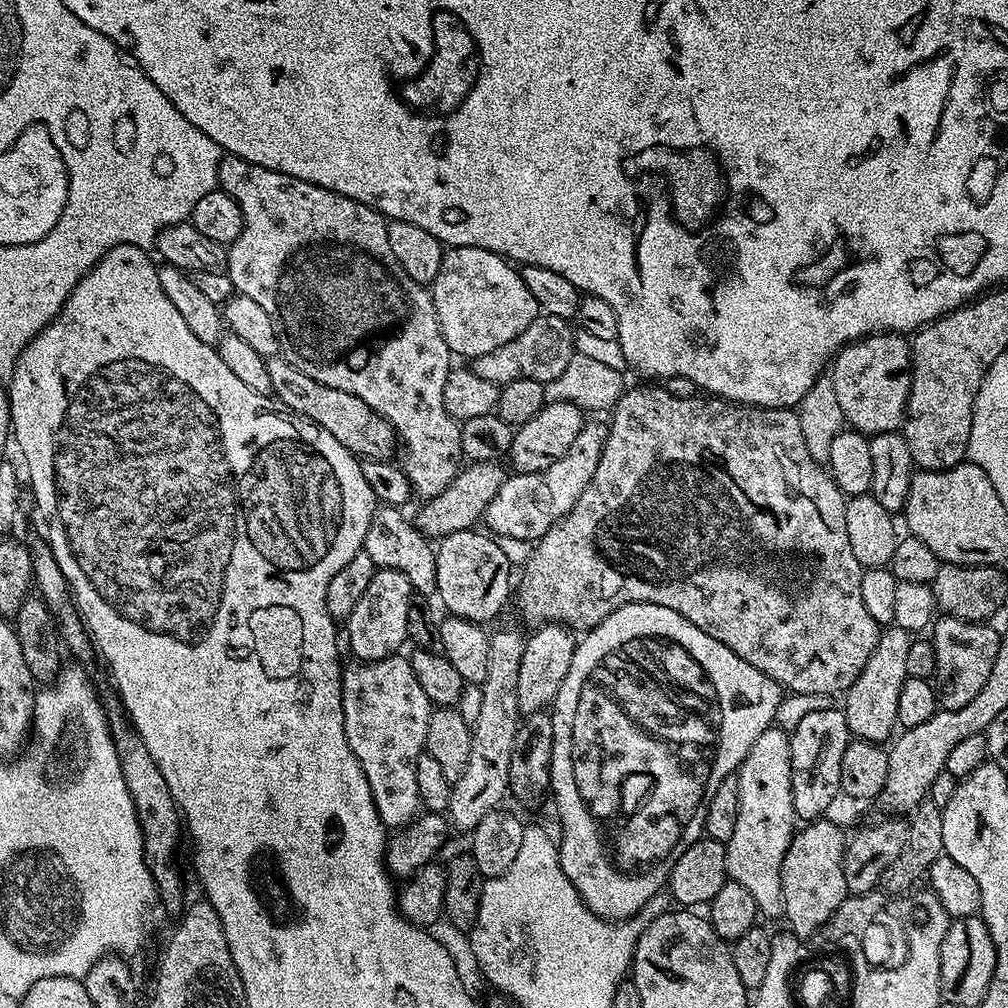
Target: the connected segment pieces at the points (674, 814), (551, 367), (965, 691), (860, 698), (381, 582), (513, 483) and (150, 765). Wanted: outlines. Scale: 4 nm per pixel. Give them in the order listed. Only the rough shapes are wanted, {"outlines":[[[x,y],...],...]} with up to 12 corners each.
{"outlines":[[[681,612],[587,629],[550,708],[560,865],[619,922],[782,685]],[[536,316],[518,338],[475,357],[478,378],[549,384],[573,367],[569,321]],[[945,615],[931,625],[934,687],[958,710],[986,686],[1000,632]],[[885,627],[862,674],[843,693],[855,739],[897,731],[913,637]],[[377,568],[348,628],[360,662],[397,655],[409,639],[410,578]],[[603,423],[541,472],[516,472],[484,512],[497,537],[541,540],[590,486]],[[131,723],[110,727],[159,903],[186,907],[172,865],[182,813]]]}

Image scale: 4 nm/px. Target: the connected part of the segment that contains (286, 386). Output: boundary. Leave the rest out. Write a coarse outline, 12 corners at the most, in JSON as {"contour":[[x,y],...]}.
{"contour":[[267,357],[271,395],[364,460],[398,437],[362,398]]}

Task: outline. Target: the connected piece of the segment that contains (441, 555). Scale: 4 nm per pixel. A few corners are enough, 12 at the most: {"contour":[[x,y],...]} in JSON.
{"contour":[[467,528],[435,545],[435,595],[484,624],[514,567],[499,539]]}

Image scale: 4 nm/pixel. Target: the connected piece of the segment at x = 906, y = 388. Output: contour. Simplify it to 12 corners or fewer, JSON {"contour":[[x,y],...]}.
{"contour":[[895,332],[844,345],[830,375],[869,437],[903,425],[912,345]]}

